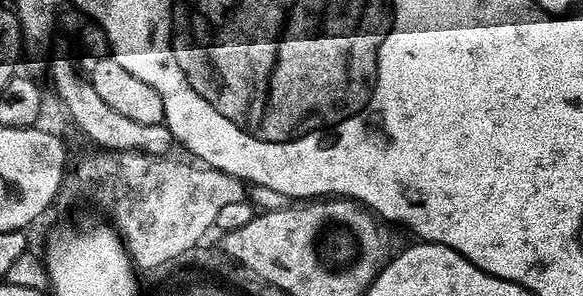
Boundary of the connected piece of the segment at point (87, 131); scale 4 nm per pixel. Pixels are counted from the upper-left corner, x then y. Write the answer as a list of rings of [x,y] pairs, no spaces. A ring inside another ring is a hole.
[[[57,52],[53,57],[49,60],[49,80],[53,83],[53,88],[57,91],[57,96],[61,99],[61,104],[65,107],[65,112],[67,115],[73,119],[73,124],[78,128],[79,131],[82,132],[83,135],[86,136],[87,139],[93,143],[93,146],[96,146],[98,149],[104,150],[106,152],[142,152],[143,154],[151,154],[152,156],[164,156],[170,150],[169,147],[174,147],[175,141],[173,135],[171,134],[171,130],[163,123],[156,124],[155,126],[143,126],[143,122],[134,122],[131,118],[127,118],[123,114],[119,114],[115,110],[111,110],[111,106],[107,106],[107,102],[103,102],[103,98],[99,98],[99,94],[95,94],[95,86],[88,79],[81,80],[80,76],[77,74],[76,70],[73,69],[73,60],[68,56],[65,52]]]

